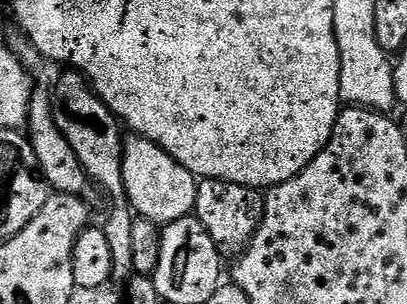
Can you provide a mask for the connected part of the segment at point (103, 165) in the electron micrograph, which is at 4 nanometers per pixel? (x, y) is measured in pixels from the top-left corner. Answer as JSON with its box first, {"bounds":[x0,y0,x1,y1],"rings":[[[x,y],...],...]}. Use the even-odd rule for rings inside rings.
{"bounds":[54,68,136,283],"rings":[[[75,68],[63,71],[64,75],[56,82],[54,90],[55,116],[62,136],[66,136],[66,144],[74,148],[74,156],[78,156],[78,164],[86,172],[86,176],[97,187],[100,186],[108,193],[112,207],[102,221],[102,228],[106,232],[106,241],[110,243],[110,252],[114,259],[112,282],[127,283],[133,277],[134,271],[134,224],[136,218],[132,205],[126,196],[126,184],[122,176],[122,162],[124,160],[125,131],[116,115],[110,112],[108,105],[92,90],[87,78]]]}

